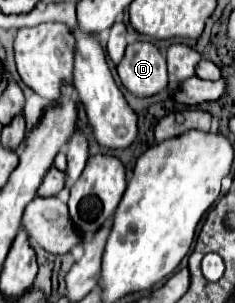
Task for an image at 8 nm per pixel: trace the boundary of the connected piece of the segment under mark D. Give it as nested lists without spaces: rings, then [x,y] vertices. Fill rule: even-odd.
[[[151,42],[129,44],[117,72],[123,86],[135,96],[153,96],[167,86],[165,56]]]

